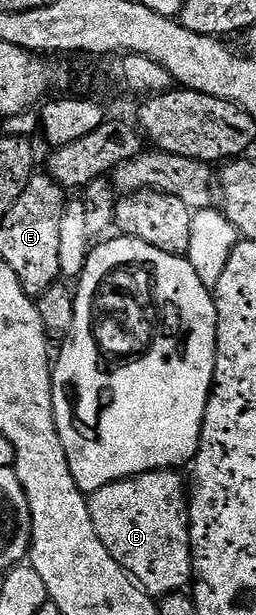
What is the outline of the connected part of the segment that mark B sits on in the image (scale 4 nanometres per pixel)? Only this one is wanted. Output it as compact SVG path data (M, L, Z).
M174 470L145 472L139 476L130 476L127 480L112 482L100 490L89 493L88 496L90 513L92 514L92 526L96 526L96 534L100 538L100 542L104 542L108 554L112 554L112 558L116 558L118 565L130 575L131 580L151 598L161 598L173 592L183 591L191 583L194 575L194 559L190 553L190 502L188 499L188 484L187 481L185 484L178 475L179 473Z

